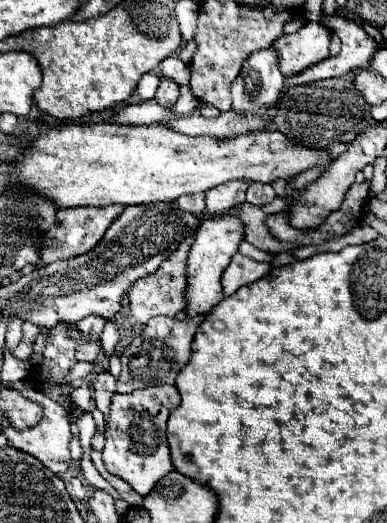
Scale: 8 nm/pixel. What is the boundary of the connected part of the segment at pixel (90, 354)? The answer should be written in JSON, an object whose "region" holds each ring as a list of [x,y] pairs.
{"region":[[[90,342],[90,346],[78,346],[76,354],[78,354],[78,360],[96,362],[98,354],[100,354],[100,342]]]}

